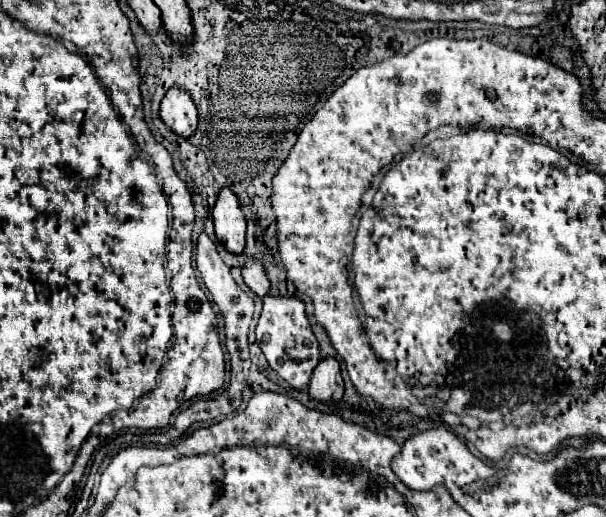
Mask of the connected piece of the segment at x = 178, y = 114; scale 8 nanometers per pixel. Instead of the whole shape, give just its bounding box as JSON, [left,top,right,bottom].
[160,87,198,139]

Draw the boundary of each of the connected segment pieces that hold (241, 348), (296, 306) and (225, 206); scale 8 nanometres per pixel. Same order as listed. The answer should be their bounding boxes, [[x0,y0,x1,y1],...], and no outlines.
[[196,233,254,367],[256,295,320,391],[212,189,246,255]]

